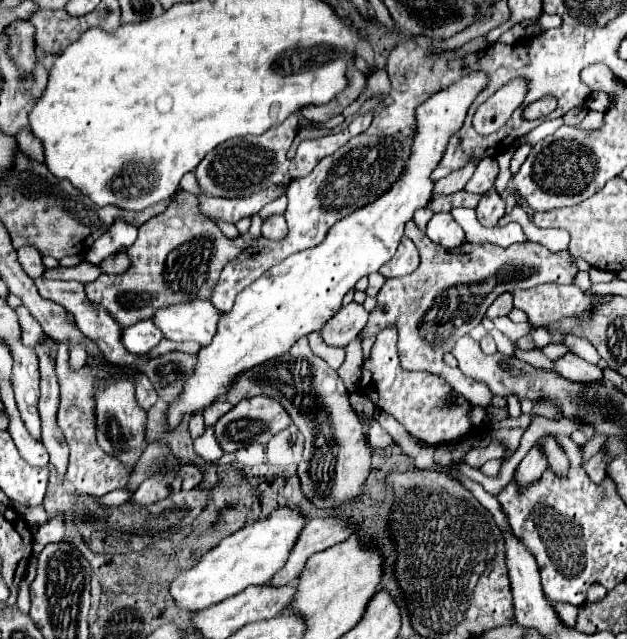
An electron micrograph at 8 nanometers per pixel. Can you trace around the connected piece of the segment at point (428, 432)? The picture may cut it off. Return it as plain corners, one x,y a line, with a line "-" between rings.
395,328
383,330
373,348
371,348
371,358
365,360
363,364
363,374
361,374
361,388
363,392
379,406
381,410
389,415
395,416
395,420
417,440
423,440
429,446
443,444
443,442
453,442
459,436
467,434
473,430
469,422
469,410
467,410
467,400
461,400
457,408
449,410
445,406
445,398
451,390
451,386
435,374
429,372
405,372
399,366
399,356
397,356
397,332

